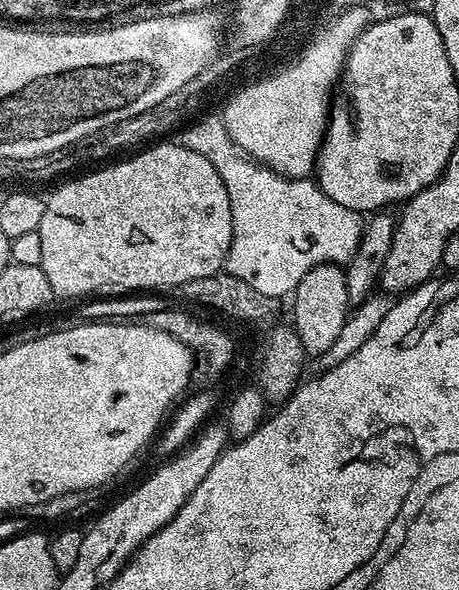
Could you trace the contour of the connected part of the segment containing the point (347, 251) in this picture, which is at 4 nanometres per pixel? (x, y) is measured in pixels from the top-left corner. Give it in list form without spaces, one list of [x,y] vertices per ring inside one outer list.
[[[220,114],[191,124],[179,139],[187,149],[203,153],[223,177],[223,185],[227,185],[233,222],[231,249],[224,265],[228,274],[247,281],[259,293],[277,297],[281,279],[290,279],[290,284],[296,285],[312,267],[324,263],[348,264],[364,233],[366,220],[362,212],[331,201],[312,178],[289,179],[238,153]]]

